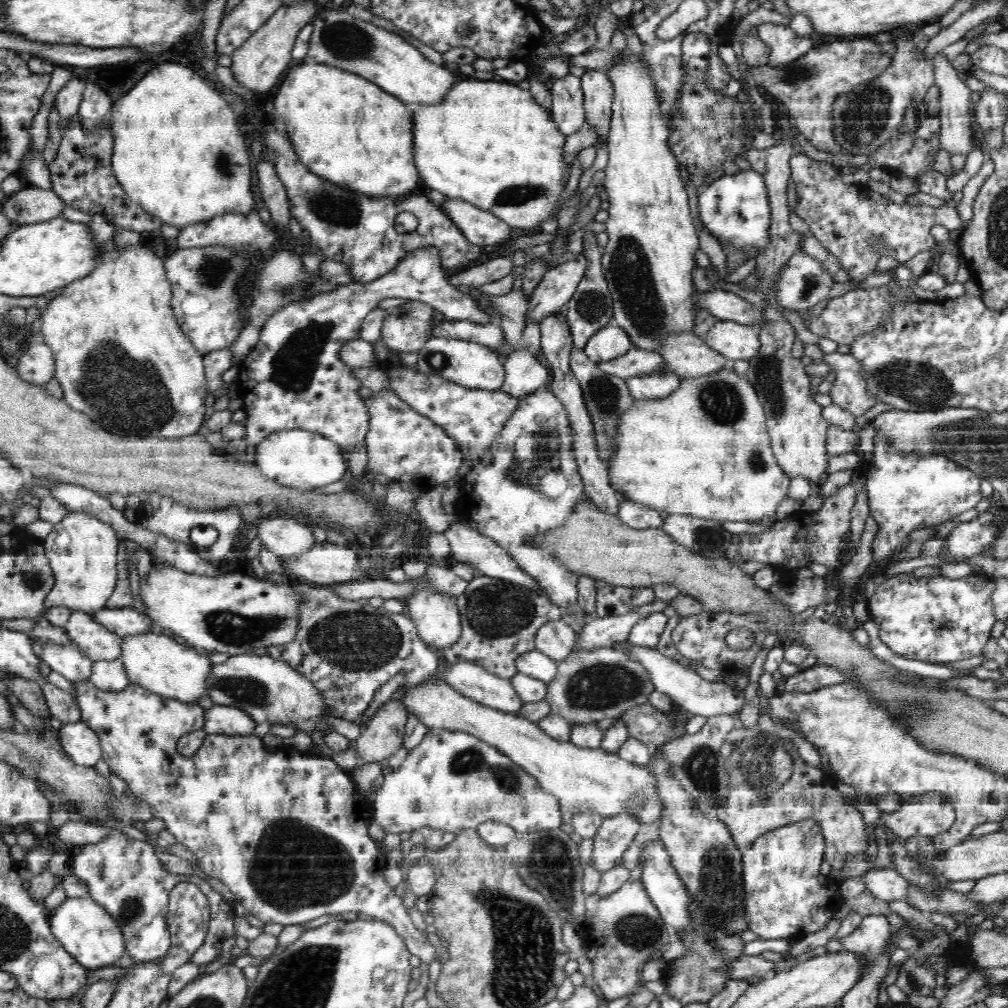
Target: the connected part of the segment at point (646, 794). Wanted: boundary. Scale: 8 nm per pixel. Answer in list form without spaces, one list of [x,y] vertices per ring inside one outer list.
[[[440,657],[436,680],[428,686],[412,688],[406,683],[401,704],[429,730],[442,729],[474,733],[480,740],[503,752],[529,775],[534,776],[541,788],[559,801],[561,818],[571,824],[575,814],[596,812],[605,819],[612,816],[632,815],[640,824],[656,824],[663,820],[665,806],[659,794],[659,778],[646,764],[632,764],[618,753],[602,748],[580,748],[571,742],[554,740],[537,723],[500,709],[490,708],[452,690],[444,682],[443,668],[447,663]]]

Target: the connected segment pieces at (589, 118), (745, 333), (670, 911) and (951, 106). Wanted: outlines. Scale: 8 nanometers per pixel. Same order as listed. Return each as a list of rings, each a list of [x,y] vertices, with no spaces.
[[[588,70],[581,76],[580,85],[584,93],[586,123],[588,123],[592,129],[596,129],[596,133],[598,133],[598,142],[594,144],[594,146],[597,147],[597,144],[600,144],[600,142],[607,141],[609,133],[614,94],[612,81],[608,78],[606,71]]]
[[[718,321],[704,337],[707,346],[730,362],[750,361],[761,348],[758,329],[735,321]]]
[[[653,839],[644,844],[644,848],[640,850],[641,882],[651,898],[651,901],[659,910],[660,917],[670,928],[674,928],[677,934],[682,930],[688,930],[690,926],[690,914],[687,910],[689,905],[689,895],[685,892],[684,883],[680,880],[680,875],[676,872],[671,864],[668,850],[660,839]]]
[[[939,52],[933,56],[933,71],[935,74],[935,84],[940,90],[940,112],[939,119],[941,122],[941,129],[938,133],[939,144],[941,148],[947,150],[952,156],[953,154],[968,153],[974,148],[971,138],[974,135],[972,131],[972,111],[971,99],[972,91],[966,82],[960,79],[960,72],[952,67],[952,63],[946,59],[944,53]]]

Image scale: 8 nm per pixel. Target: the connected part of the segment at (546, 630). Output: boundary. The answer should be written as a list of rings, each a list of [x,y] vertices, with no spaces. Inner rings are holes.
[[[562,619],[548,620],[537,629],[536,650],[560,662],[573,652],[575,632]]]

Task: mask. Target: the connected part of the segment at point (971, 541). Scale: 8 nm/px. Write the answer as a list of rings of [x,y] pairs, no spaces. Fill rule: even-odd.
[[[982,512],[977,519],[958,522],[958,525],[944,539],[944,557],[958,559],[986,554],[991,549],[1000,529],[991,525],[992,513]]]

